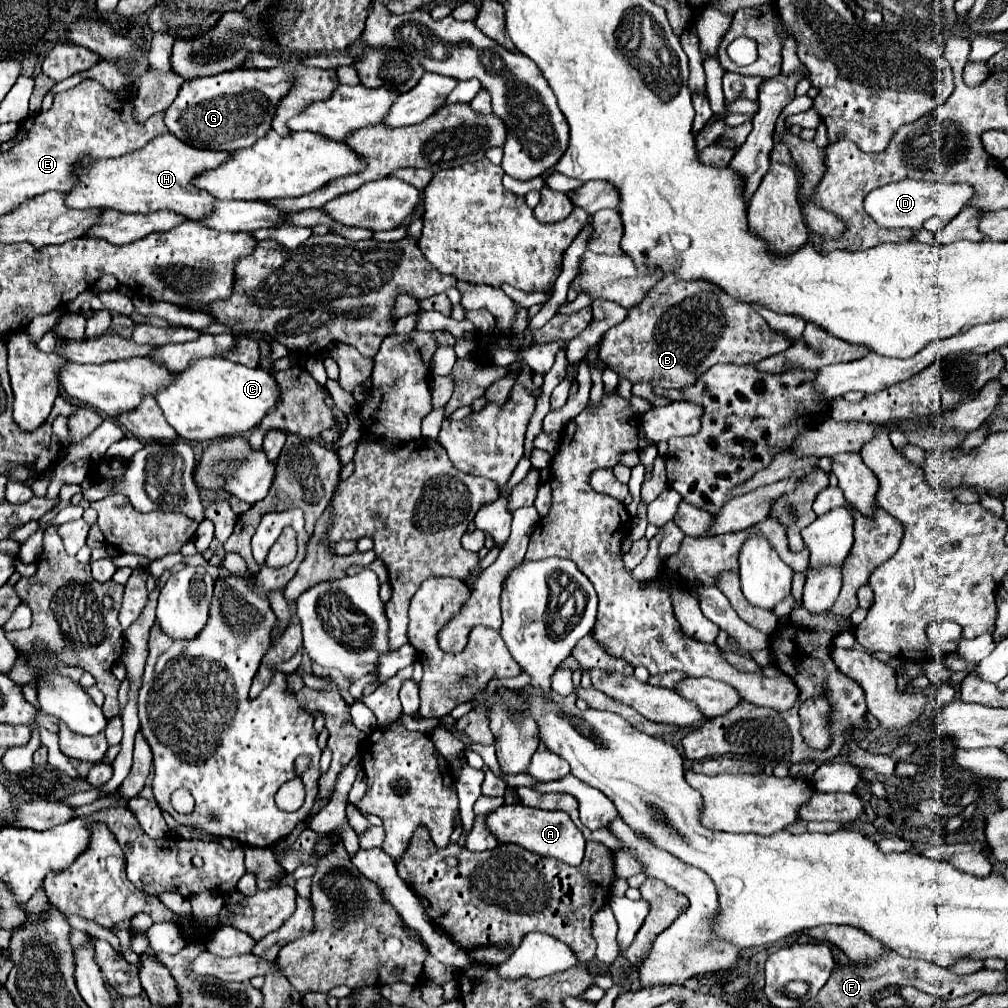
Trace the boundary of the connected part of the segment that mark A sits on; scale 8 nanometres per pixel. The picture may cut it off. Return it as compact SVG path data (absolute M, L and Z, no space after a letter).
M522 803L518 805L502 805L494 811L490 811L484 817L484 823L488 825L488 831L498 839L498 843L514 843L528 851L534 851L544 857L556 857L558 861L564 861L566 865L580 865L584 857L584 845L586 839L582 831L572 823L568 813L564 811L542 811L532 809Z

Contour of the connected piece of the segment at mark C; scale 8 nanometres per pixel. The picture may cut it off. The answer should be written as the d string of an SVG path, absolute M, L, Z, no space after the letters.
M224 357L200 359L192 363L188 369L176 373L176 381L156 395L156 401L162 407L166 421L178 431L178 435L184 441L214 441L216 437L232 437L236 433L248 433L262 423L262 419L278 405L280 399L282 389L270 371L264 371L262 367L248 369L246 365L226 361Z

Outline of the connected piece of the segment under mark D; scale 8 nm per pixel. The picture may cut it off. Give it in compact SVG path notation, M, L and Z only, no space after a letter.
M900 181L900 183L888 183L880 189L874 189L864 197L864 211L886 229L902 229L912 227L920 229L922 223L934 215L940 215L944 219L954 219L972 199L974 189L966 183L938 183L938 181Z

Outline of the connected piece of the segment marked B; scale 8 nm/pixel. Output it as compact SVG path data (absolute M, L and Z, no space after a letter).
M669 274L659 281L646 295L638 307L628 309L628 317L609 329L600 342L600 359L609 363L619 376L630 379L632 383L646 381L650 385L660 385L666 389L680 389L684 385L696 383L696 379L716 363L756 363L790 347L790 341L768 327L768 323L748 305L736 301L730 293L724 293L718 285L710 281L676 280Z

